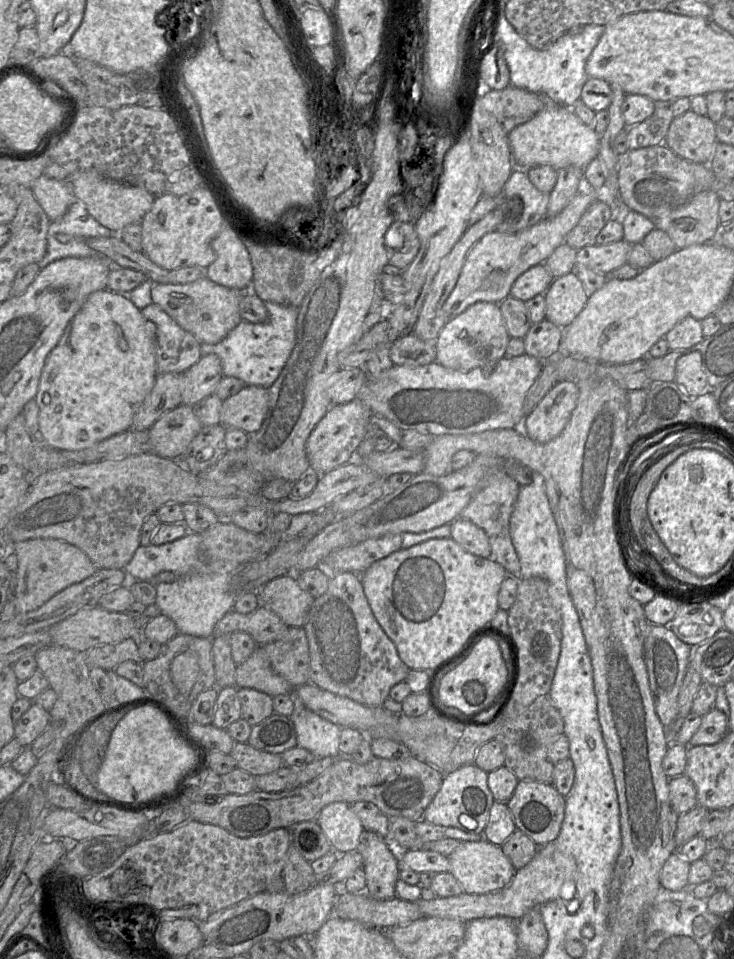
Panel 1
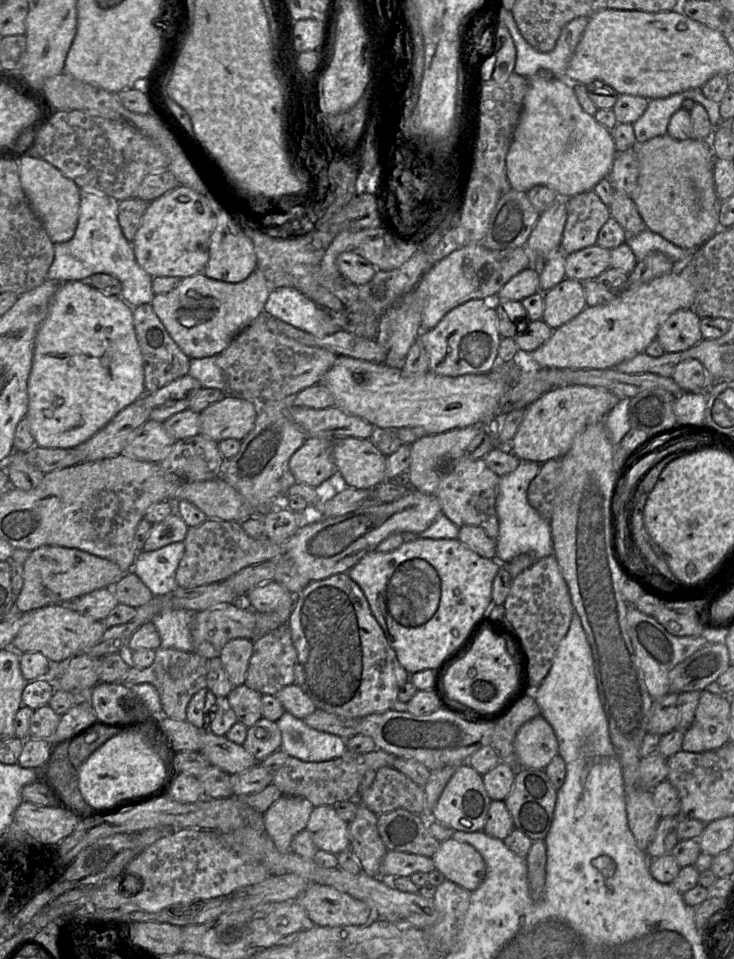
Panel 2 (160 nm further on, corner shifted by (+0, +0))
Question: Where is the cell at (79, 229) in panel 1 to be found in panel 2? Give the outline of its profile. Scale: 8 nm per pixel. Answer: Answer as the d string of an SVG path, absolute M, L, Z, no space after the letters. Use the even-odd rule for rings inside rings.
M81 191L78 224L71 240L54 243L54 260L48 270L47 279L52 282L87 281L96 273L116 277L122 284L121 298L131 307L150 304L154 297L153 277L137 262L132 243L122 233L118 221L116 199L96 191Z

